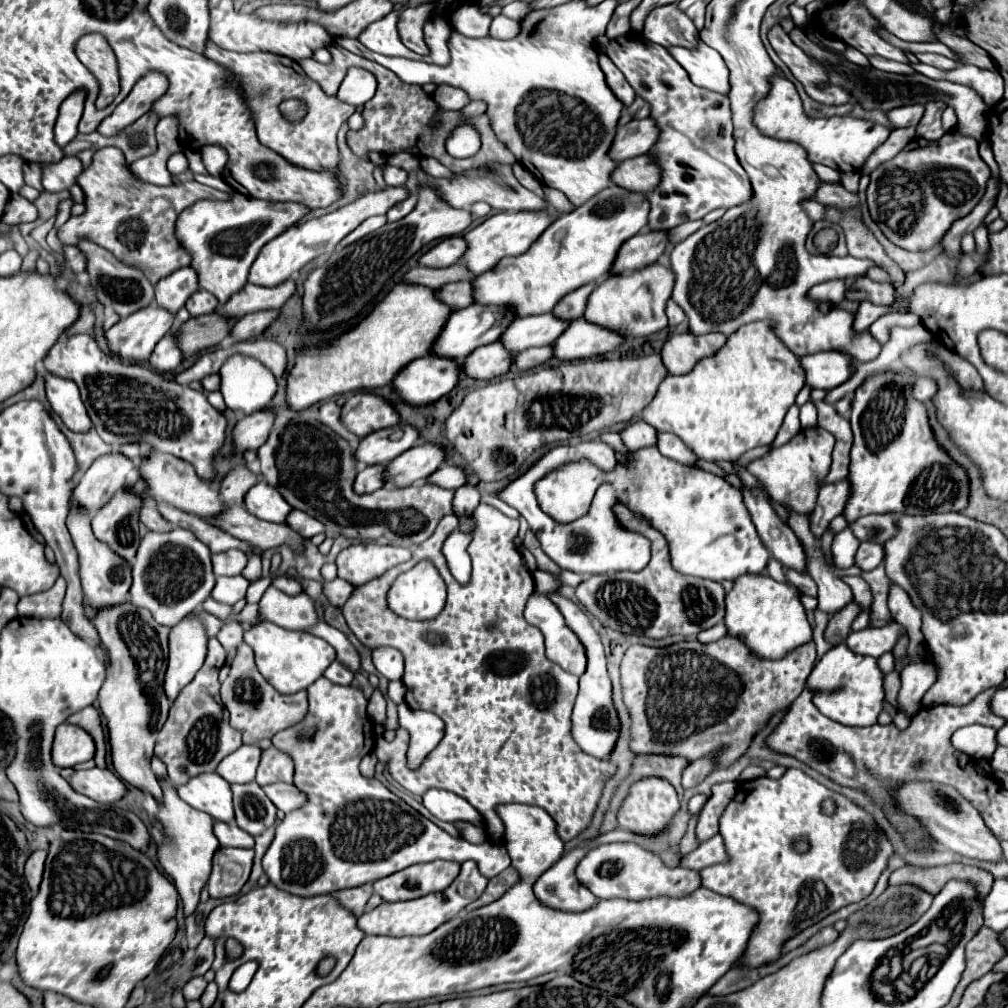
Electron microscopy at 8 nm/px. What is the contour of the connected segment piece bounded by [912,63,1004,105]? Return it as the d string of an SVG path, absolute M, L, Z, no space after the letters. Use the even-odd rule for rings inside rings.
M916 63L912 67L930 79L964 83L964 85L976 89L988 105L996 105L996 101L1000 101L1004 97L1004 81L998 71L988 71L988 69L980 69L976 65L966 65L966 63L958 65L952 71L940 71L940 69L924 65L924 63Z

